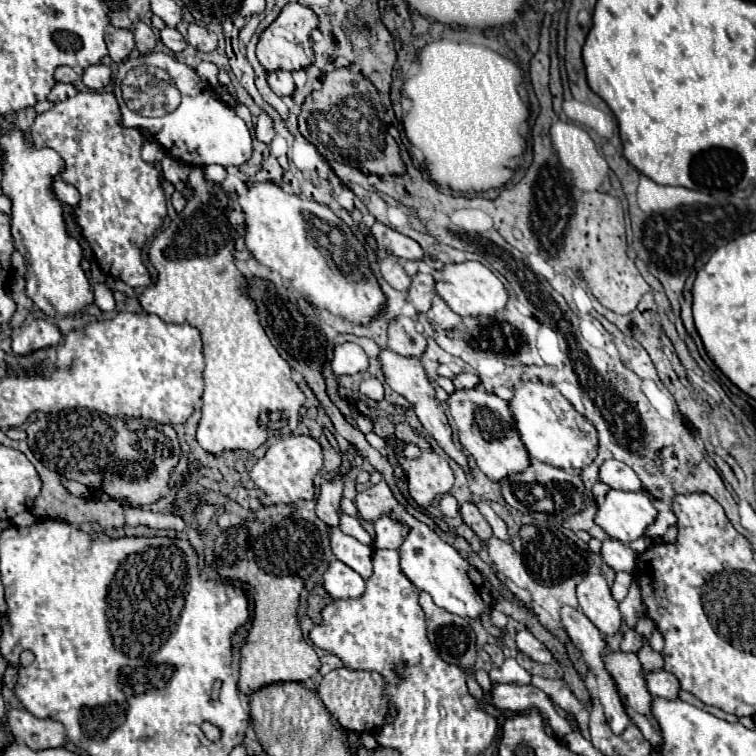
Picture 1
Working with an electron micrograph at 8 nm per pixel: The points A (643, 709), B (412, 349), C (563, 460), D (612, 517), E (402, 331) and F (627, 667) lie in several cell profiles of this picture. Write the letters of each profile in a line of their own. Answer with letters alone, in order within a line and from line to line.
A F
B E
C
D

